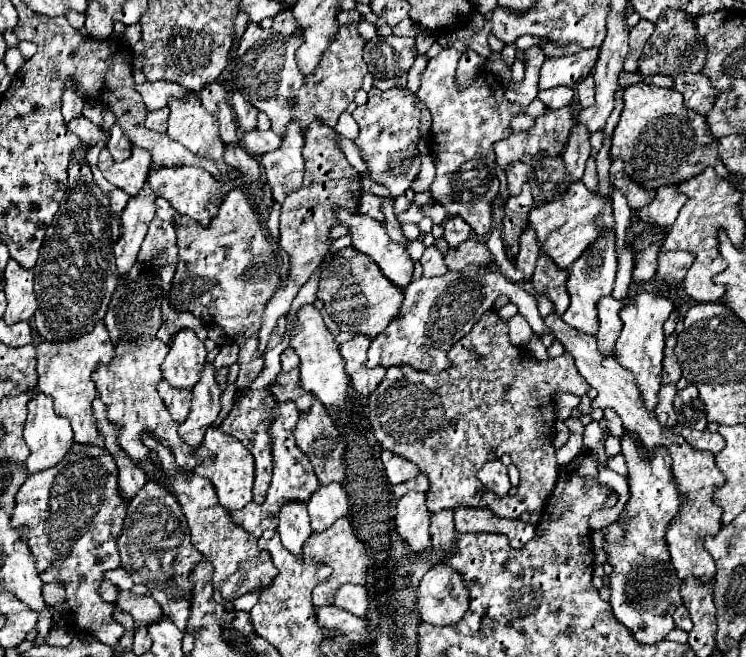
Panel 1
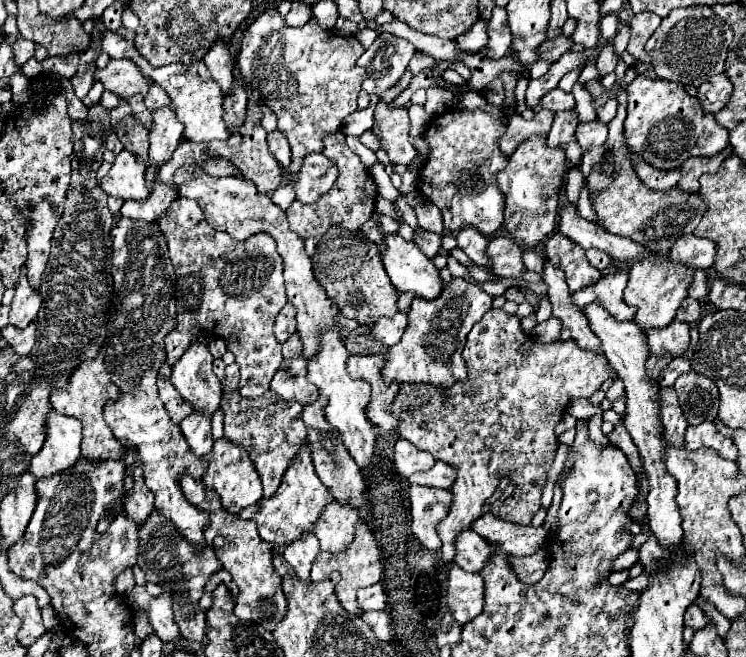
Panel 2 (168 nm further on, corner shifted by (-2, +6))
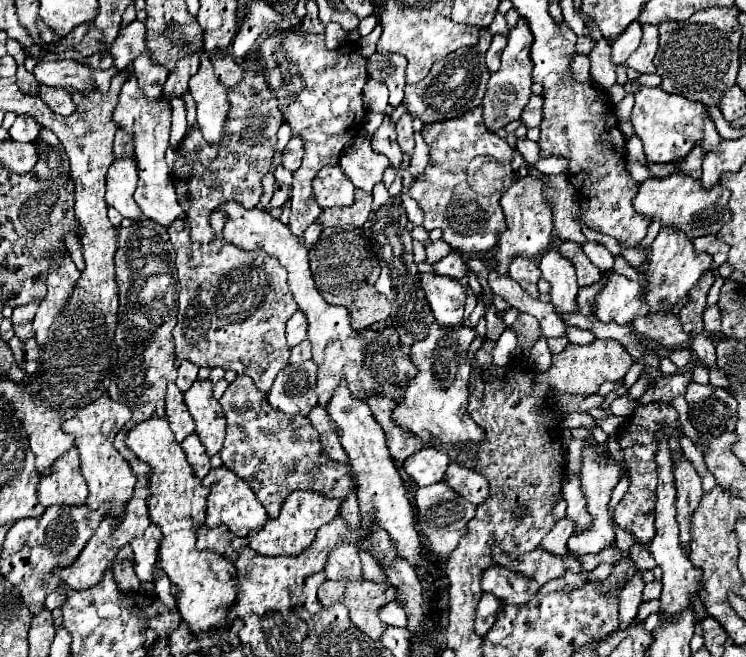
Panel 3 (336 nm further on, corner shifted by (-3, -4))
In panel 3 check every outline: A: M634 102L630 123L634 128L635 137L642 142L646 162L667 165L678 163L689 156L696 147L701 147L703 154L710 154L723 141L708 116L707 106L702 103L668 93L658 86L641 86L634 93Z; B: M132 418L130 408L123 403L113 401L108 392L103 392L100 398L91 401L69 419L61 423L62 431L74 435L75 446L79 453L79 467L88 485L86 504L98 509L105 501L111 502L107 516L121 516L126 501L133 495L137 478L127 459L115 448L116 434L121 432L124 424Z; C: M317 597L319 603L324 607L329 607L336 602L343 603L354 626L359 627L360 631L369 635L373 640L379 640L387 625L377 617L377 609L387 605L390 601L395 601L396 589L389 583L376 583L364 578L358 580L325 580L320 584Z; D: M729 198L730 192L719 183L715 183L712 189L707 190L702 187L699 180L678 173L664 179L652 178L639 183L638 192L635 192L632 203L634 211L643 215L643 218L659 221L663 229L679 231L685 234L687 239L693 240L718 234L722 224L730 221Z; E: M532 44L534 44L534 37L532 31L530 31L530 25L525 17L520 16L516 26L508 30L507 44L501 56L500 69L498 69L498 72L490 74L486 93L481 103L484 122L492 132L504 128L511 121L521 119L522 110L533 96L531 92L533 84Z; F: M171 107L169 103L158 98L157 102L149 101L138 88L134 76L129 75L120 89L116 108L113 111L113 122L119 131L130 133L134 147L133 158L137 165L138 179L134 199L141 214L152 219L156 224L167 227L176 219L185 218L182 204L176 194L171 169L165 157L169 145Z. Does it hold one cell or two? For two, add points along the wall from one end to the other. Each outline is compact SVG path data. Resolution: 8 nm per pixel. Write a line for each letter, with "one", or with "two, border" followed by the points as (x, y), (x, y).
A: one
B: one
C: one
D: one
E: one
F: one

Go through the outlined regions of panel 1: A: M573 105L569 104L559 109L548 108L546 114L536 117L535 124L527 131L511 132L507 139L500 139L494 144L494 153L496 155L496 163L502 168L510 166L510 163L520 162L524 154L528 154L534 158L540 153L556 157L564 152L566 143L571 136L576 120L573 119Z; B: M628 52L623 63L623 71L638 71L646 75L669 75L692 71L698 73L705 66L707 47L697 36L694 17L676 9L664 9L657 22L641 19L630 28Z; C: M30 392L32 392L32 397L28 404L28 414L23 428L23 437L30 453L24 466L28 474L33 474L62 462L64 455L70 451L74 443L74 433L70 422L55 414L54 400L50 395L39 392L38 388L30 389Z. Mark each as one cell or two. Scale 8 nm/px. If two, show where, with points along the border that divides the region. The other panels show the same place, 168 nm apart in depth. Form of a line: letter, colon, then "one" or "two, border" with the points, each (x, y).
A: one
B: two, border (654, 24), (653, 30), (646, 39), (638, 58), (638, 70)
C: one

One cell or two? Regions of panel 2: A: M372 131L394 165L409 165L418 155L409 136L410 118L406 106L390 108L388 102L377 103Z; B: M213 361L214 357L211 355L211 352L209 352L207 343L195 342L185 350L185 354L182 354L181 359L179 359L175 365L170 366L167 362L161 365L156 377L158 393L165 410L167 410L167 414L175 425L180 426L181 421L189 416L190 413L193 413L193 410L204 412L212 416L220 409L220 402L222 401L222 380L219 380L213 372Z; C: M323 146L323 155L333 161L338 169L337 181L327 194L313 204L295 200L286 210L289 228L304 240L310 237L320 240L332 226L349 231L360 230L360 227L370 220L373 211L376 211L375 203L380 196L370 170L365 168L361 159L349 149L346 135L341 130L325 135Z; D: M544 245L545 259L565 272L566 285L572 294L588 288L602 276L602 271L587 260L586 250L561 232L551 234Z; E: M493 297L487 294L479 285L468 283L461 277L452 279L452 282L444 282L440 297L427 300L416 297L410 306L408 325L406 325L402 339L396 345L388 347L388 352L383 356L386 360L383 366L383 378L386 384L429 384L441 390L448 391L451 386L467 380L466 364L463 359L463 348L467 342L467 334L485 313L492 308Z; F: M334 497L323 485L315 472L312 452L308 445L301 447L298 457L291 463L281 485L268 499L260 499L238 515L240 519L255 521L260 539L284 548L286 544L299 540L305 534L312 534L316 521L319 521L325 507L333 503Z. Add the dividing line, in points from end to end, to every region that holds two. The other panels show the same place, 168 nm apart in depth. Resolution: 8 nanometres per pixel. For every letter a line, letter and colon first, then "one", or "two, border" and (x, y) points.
A: one
B: two, border (172, 366), (169, 378), (171, 384), (194, 409)
C: one
D: one
E: one
F: one

